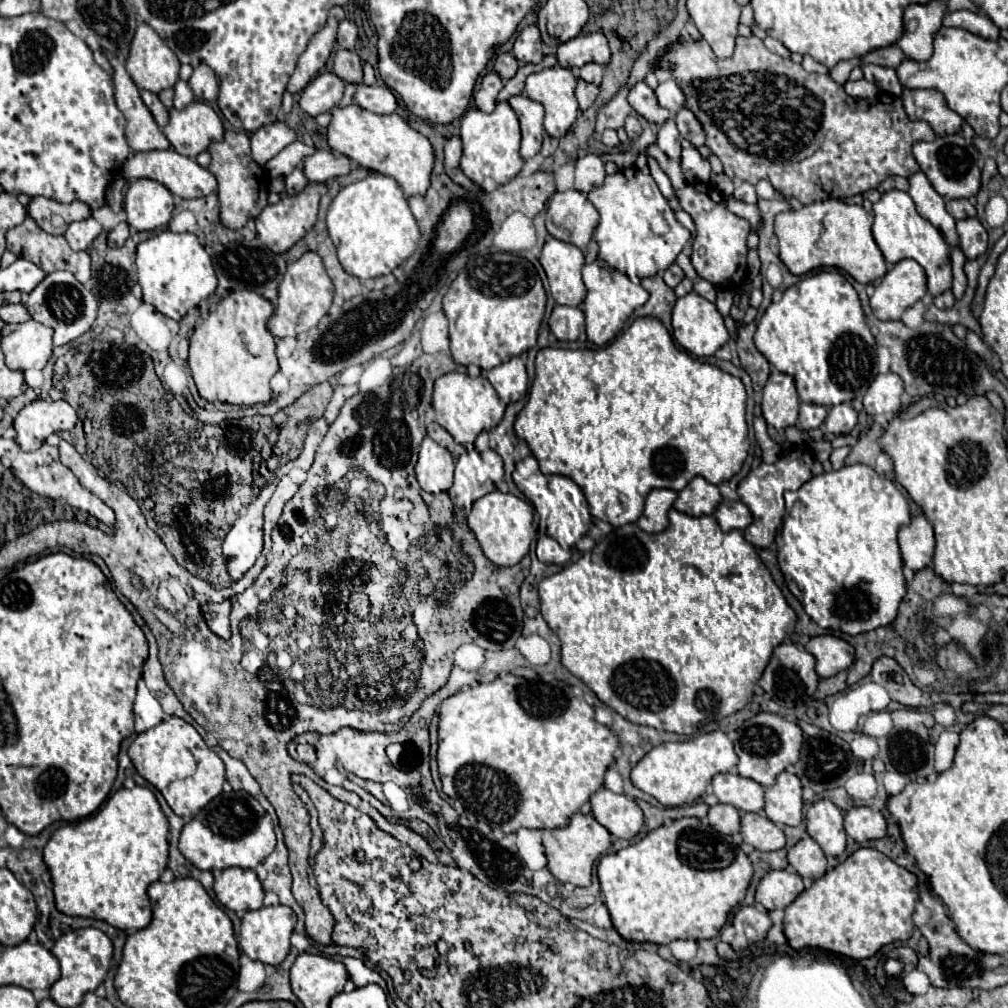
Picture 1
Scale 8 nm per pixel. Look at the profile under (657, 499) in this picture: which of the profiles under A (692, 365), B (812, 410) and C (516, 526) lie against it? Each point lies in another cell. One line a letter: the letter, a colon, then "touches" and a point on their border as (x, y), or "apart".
A: touches (648, 494)
B: apart
C: apart

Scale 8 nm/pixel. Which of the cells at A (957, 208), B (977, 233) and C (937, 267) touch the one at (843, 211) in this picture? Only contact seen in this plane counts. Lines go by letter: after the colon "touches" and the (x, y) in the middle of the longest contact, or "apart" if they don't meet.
A: apart
B: apart
C: touches (876, 241)

